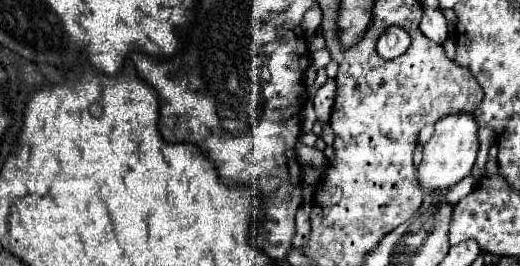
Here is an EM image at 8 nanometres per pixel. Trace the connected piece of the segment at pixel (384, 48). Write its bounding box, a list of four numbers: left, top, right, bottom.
[377,26,411,59]

